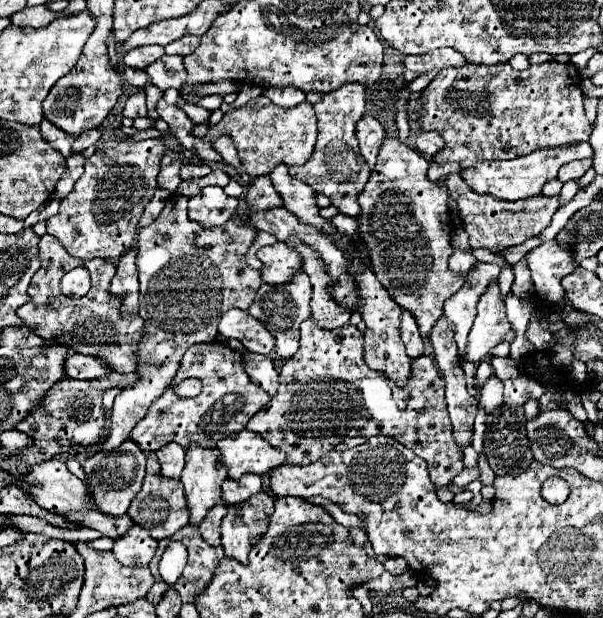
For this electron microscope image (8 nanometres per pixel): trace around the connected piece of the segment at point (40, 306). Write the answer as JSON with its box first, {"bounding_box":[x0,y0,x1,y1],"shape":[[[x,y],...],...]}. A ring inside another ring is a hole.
{"bounding_box":[18,234,144,372],"shape":[[[44,234],[40,238],[40,260],[42,266],[32,278],[32,286],[28,288],[30,302],[20,306],[18,316],[20,320],[40,338],[58,338],[58,344],[76,346],[76,352],[90,354],[98,358],[108,358],[112,362],[112,368],[116,372],[136,372],[138,368],[138,344],[144,336],[144,320],[140,316],[120,316],[118,302],[108,296],[108,286],[112,276],[116,274],[116,266],[112,262],[104,262],[100,258],[82,262],[80,258],[70,256],[64,246],[52,238],[50,234]],[[82,266],[92,276],[92,288],[82,298],[70,298],[64,296],[60,290],[60,280],[66,272],[72,268]]]}

